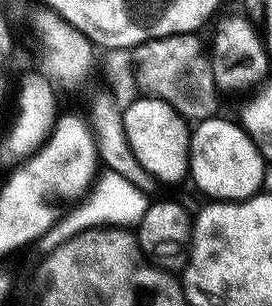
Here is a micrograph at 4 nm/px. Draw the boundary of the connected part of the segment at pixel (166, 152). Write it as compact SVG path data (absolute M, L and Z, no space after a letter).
M145 95L138 99L125 105L122 113L124 134L128 134L128 146L132 146L136 162L140 162L159 185L185 181L190 170L191 125L166 101Z

